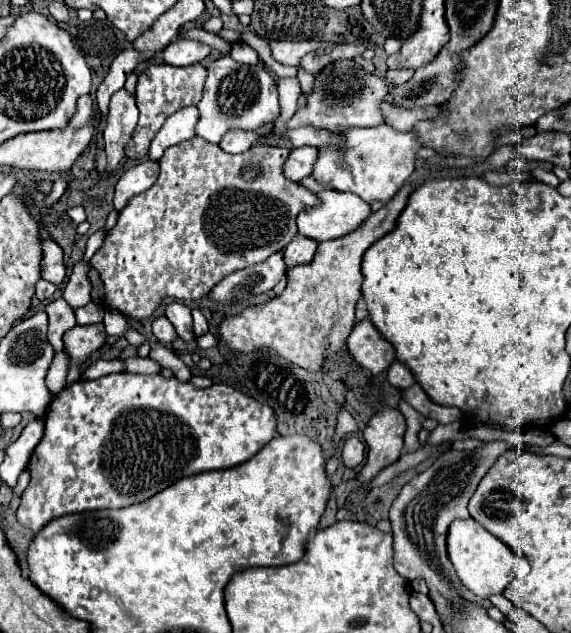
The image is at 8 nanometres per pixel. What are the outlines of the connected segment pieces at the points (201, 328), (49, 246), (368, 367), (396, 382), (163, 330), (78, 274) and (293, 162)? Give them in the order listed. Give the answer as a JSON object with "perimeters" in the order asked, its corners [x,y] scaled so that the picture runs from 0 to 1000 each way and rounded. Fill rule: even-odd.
{"perimeters":[[[[338,488],[338,513],[342,513],[342,529],[352,532],[363,526],[366,513],[363,513],[363,504],[356,501],[356,494],[349,488]]],[[[72,378],[75,393],[75,412],[72,412],[72,438],[107,450],[114,438],[114,419],[110,419],[110,397],[93,378]]],[[[650,507],[622,510],[622,520],[608,536],[608,548],[615,567],[646,592],[664,592],[692,567],[688,548],[667,536]]],[[[692,570],[692,573],[678,583],[678,602],[681,602],[688,611],[695,611],[695,615],[713,615],[713,611],[720,611],[720,608],[727,605],[727,596],[723,596],[723,589],[720,589],[706,573]]],[[[275,501],[268,504],[268,529],[282,539],[282,542],[299,542],[310,536],[310,526],[303,520],[303,513],[296,510],[292,501]]],[[[138,412],[131,415],[124,434],[121,434],[121,444],[110,457],[110,472],[128,485],[145,485],[159,476],[159,444],[156,444],[156,425],[159,419],[149,415],[149,412]]],[[[552,232],[513,235],[506,242],[506,251],[499,254],[499,276],[510,286],[527,286],[531,280],[548,273],[555,248],[559,248],[559,235],[552,235]]]]}

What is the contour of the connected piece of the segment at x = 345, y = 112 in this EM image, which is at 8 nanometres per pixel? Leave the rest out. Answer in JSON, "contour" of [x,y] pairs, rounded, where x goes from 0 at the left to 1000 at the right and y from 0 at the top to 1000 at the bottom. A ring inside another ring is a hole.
{"contour":[[[587,96],[583,103],[573,103],[555,122],[552,122],[552,147],[541,153],[541,166],[520,172],[520,179],[499,194],[499,204],[517,201],[569,201],[569,204],[608,204],[608,201],[660,201],[671,194],[671,185],[664,179],[664,163],[674,160],[681,150],[674,125],[636,115],[636,109],[615,96]]]}

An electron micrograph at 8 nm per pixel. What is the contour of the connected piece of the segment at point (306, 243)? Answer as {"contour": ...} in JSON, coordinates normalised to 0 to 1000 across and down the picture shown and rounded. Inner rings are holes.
{"contour":[[[520,371],[496,397],[496,409],[499,409],[499,422],[510,425],[517,419],[534,419],[548,412],[555,393],[555,381],[541,381],[538,374]]]}

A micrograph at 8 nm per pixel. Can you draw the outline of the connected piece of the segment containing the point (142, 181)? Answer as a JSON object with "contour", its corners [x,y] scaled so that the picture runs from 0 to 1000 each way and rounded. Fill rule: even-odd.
{"contour":[[[250,254],[226,270],[212,276],[212,283],[201,292],[201,330],[212,333],[222,318],[250,302],[257,302],[278,280],[278,258],[271,254]]]}

